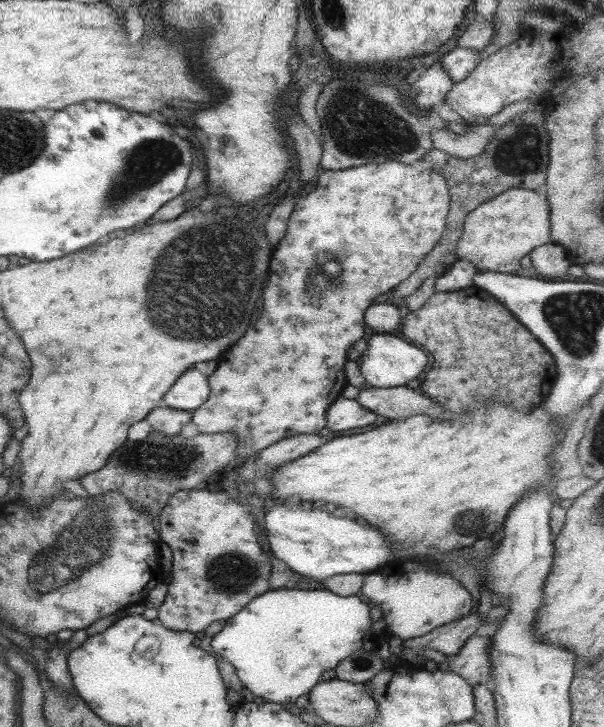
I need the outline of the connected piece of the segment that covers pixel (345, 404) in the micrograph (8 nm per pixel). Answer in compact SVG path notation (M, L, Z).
M339 396L335 402L327 408L327 416L325 416L325 424L329 430L351 430L351 428L359 428L359 426L367 426L371 422L375 422L377 418L374 412L363 408L355 402L355 399L347 399Z

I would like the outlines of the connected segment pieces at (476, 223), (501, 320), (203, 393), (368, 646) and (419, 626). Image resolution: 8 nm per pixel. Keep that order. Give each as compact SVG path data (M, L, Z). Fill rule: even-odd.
M511 188L484 202L463 220L463 232L455 242L455 260L467 261L477 271L513 273L520 268L519 262L535 246L550 242L549 206L546 197L527 189Z
M478 287L462 288L454 292L434 292L423 302L421 308L408 312L401 323L401 334L413 344L425 348L433 358L431 364L427 364L421 394L453 414L465 412L465 408L479 398L507 402L517 412L529 412L544 401L556 376L551 354L504 305Z
M189 368L173 382L163 395L162 404L180 411L194 411L207 401L209 386L204 373Z
M269 590L261 596L255 596L241 612L226 622L221 632L211 637L211 652L215 650L229 664L233 664L239 682L253 696L259 696L267 702L293 702L297 696L309 693L318 684L322 672L333 670L345 656L351 656L351 652L375 650L369 606L357 596L331 596L331 592L325 590Z
M419 566L415 572L397 570L385 578L381 574L368 573L364 576L360 592L381 608L381 622L385 622L387 630L401 640L423 636L439 626L465 617L472 609L471 596L467 590L447 571L435 566Z

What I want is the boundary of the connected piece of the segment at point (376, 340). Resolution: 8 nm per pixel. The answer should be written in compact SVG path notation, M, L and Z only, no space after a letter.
M376 333L366 342L366 350L360 356L360 371L366 386L375 388L393 388L403 386L417 375L427 364L427 356L419 350L391 333Z

